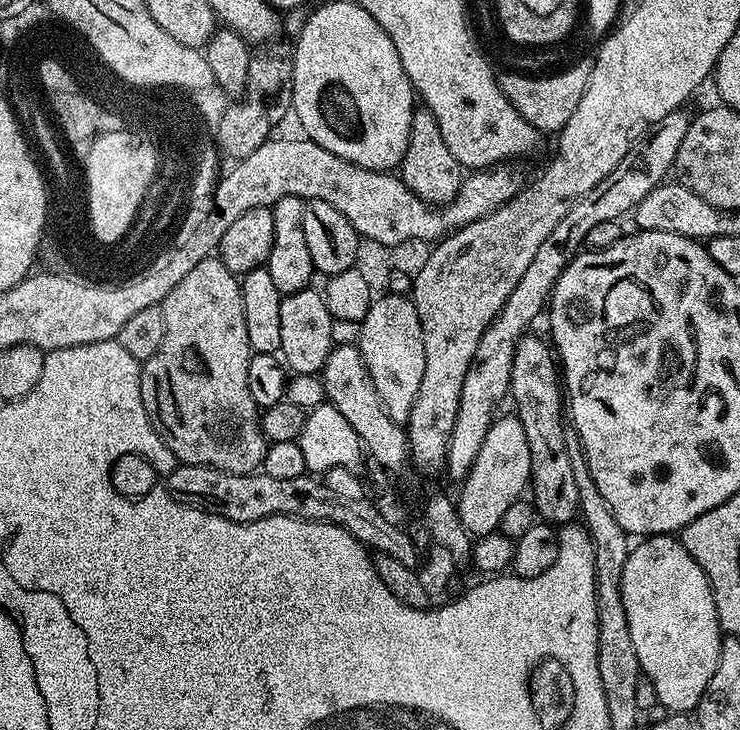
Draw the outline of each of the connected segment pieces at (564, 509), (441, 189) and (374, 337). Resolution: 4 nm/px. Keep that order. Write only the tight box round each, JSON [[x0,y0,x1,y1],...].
[[510,335,580,526],[398,106,465,206],[356,293,425,425]]

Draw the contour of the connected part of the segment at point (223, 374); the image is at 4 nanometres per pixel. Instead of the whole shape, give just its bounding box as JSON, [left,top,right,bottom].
[140,255,270,476]

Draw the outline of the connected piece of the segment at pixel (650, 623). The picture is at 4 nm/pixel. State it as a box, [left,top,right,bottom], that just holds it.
[621,535,722,714]

